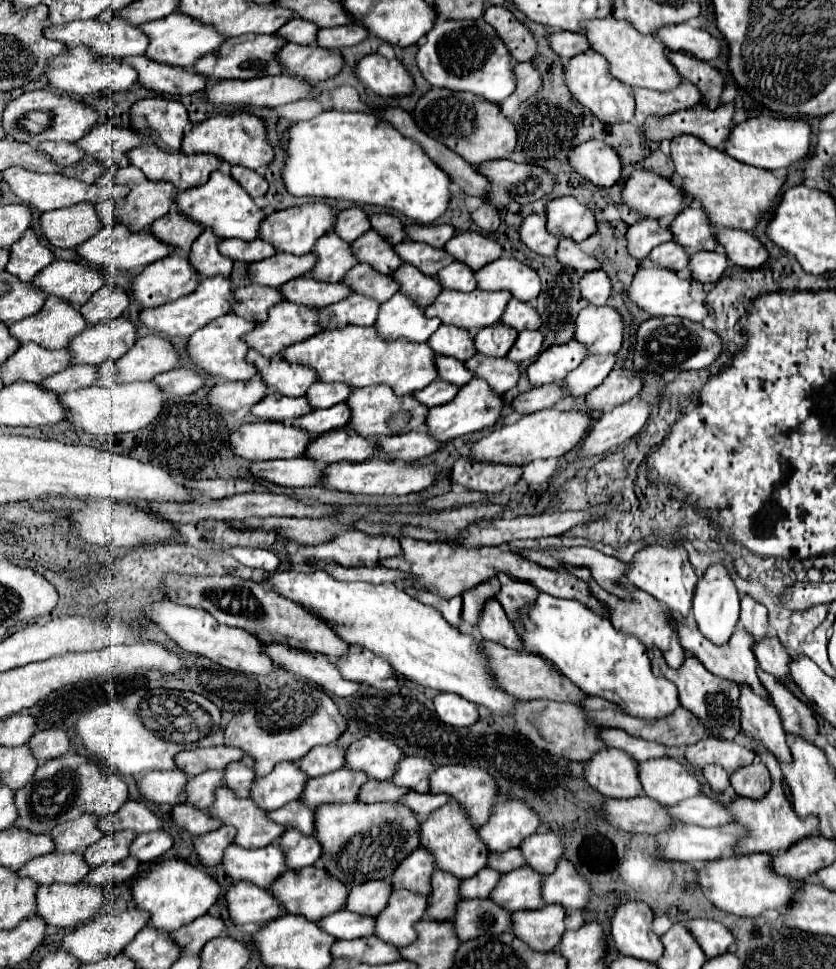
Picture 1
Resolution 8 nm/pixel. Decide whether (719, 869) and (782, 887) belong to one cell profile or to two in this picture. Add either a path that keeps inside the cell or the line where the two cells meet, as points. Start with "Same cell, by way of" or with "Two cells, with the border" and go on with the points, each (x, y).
Same cell, by way of (750, 874)

